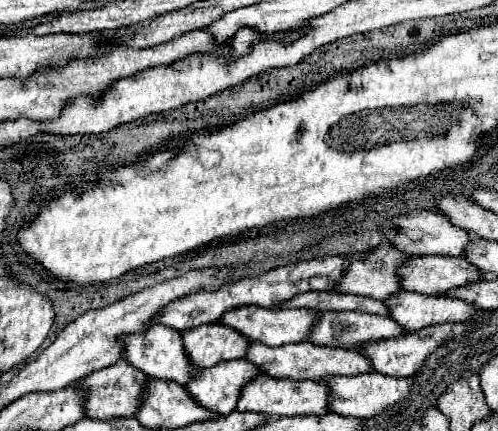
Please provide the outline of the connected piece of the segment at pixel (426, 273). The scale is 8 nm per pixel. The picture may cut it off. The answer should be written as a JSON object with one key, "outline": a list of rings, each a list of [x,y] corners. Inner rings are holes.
{"outline":[[[414,257],[414,263],[406,267],[406,289],[424,295],[446,295],[450,289],[458,289],[468,283],[480,281],[480,275],[480,269],[464,257]]]}

